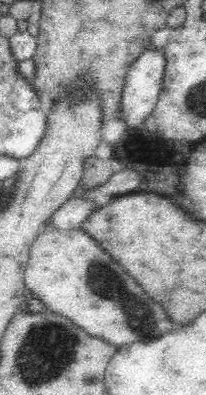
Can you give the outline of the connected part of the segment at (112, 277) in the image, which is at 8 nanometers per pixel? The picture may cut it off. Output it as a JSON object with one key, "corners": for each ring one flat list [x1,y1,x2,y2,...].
{"corners":[[46,223,31,244,28,267,24,270,24,285,31,290,35,298,43,301,51,312,67,316,90,336,109,342,117,348,129,342,145,341,147,336,161,336,163,332,173,328,173,320,165,312,163,304,147,296,147,292,143,292,143,288,137,284,137,280,129,276,127,270,107,249,103,249,83,226,63,231,51,223]]}

